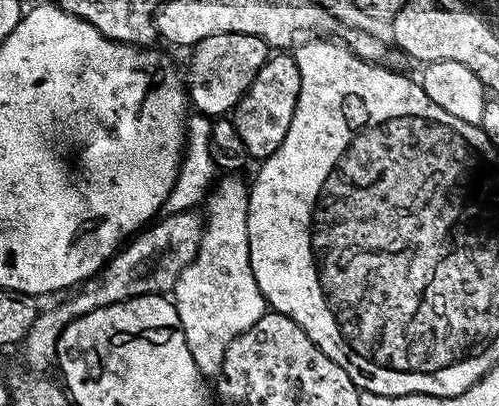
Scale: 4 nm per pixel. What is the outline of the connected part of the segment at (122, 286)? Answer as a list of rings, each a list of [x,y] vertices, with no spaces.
[[[197,210],[181,211],[175,215],[163,214],[157,221],[137,232],[121,250],[111,255],[105,267],[73,292],[74,299],[66,299],[47,311],[46,308],[39,310],[28,337],[20,344],[22,359],[30,366],[27,368],[34,373],[49,372],[46,370],[52,367],[58,353],[58,339],[73,319],[141,295],[166,295],[173,292],[180,273],[200,249],[203,222],[203,216]]]

